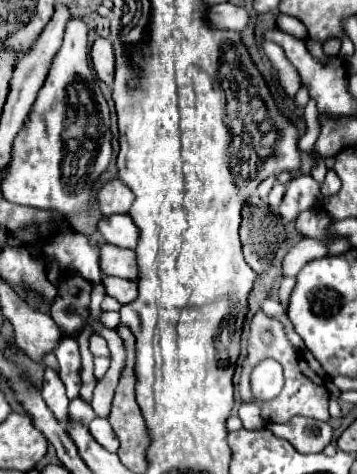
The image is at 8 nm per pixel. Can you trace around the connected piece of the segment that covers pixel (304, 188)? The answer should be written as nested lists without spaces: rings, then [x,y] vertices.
[[[299,176],[287,184],[287,192],[279,206],[279,214],[285,222],[293,222],[301,212],[321,204],[321,200],[323,196],[319,184],[309,176]]]

